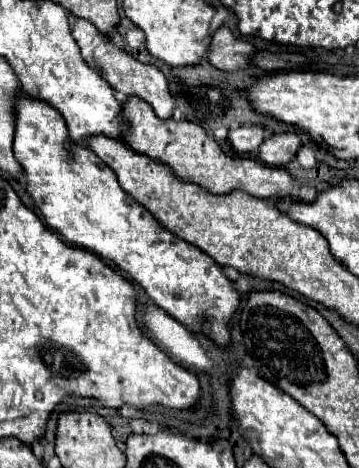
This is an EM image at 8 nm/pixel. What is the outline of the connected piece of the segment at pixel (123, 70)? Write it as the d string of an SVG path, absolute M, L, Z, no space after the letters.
M75 19L73 21L73 37L81 49L81 55L85 59L85 63L95 69L115 91L123 93L125 97L139 97L143 101L147 101L153 107L153 113L157 113L159 119L169 119L173 117L173 109L175 109L175 99L171 97L169 89L167 89L167 79L165 75L153 67L153 65L143 65L137 59L133 59L129 53L121 51L113 41L109 41L107 37L103 37L89 21L85 19Z

